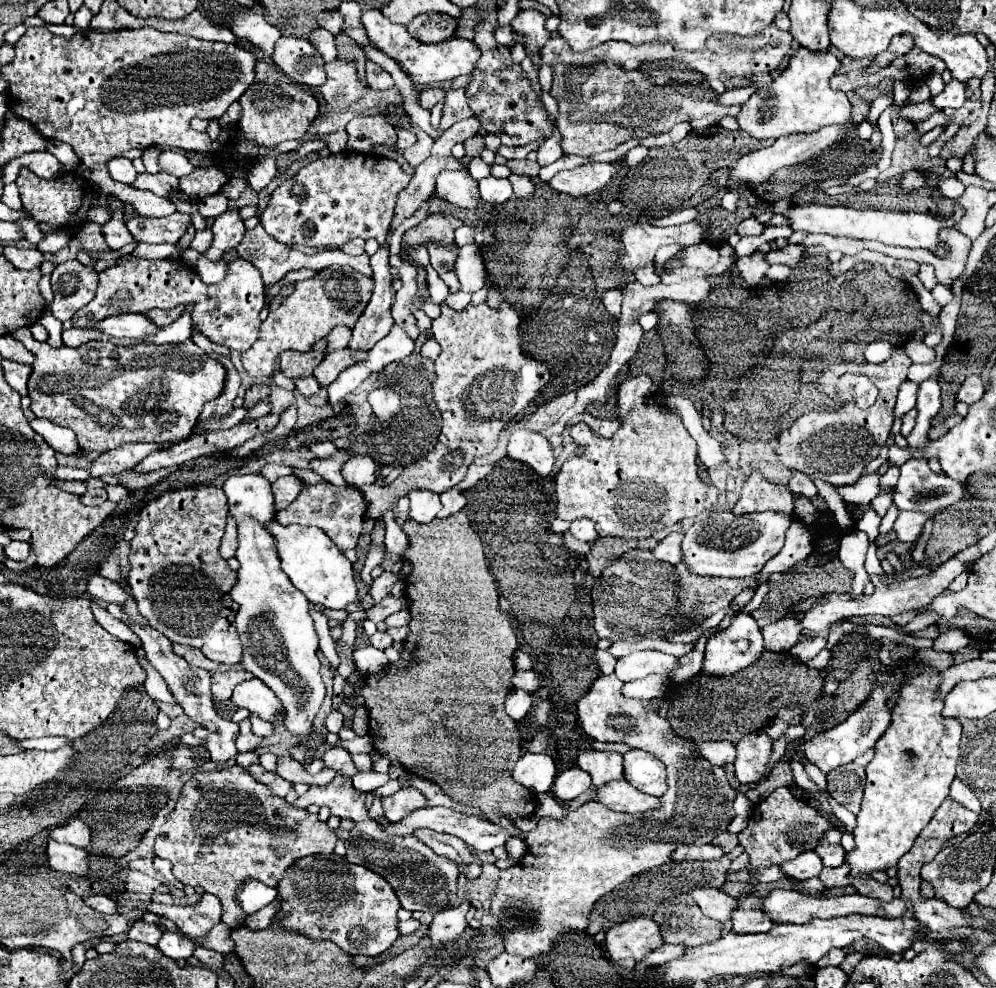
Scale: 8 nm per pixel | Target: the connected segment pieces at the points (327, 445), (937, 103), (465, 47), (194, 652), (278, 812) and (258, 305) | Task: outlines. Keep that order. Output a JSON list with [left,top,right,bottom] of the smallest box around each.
[[307,442,335,458],[931,80,967,110],[361,10,477,86],[173,644,221,670],[155,766,337,928],[71,258,265,352]]

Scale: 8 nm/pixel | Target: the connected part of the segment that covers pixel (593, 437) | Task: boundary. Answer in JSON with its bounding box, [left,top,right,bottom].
[555,374,719,538]

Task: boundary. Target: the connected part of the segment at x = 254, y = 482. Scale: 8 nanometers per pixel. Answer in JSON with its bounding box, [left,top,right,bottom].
[223,474,325,738]

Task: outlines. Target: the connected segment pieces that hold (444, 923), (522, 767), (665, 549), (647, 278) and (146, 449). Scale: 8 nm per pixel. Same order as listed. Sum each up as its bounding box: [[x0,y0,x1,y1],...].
[[427,896,469,946],[513,752,557,794],[651,532,683,566],[633,264,659,286],[91,442,177,478]]

